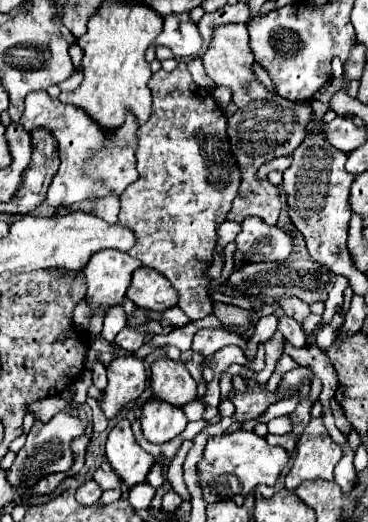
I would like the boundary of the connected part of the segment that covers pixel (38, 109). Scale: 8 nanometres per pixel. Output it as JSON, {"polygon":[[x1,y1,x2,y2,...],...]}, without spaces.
{"polygon":[[39,90,27,94,25,110,19,124,27,132,33,132,37,128,47,128,51,130,53,138,57,138,59,142,61,166,47,192,47,204,51,208,71,206,83,200,103,198,109,194,121,196,123,190,137,180,135,150,137,150,139,124,137,118,133,118,133,114,129,112,125,112,125,122,119,128,105,130,97,126,97,122,93,122,93,118,89,118,85,110,71,104,63,104,57,98,51,98,45,90]]}

